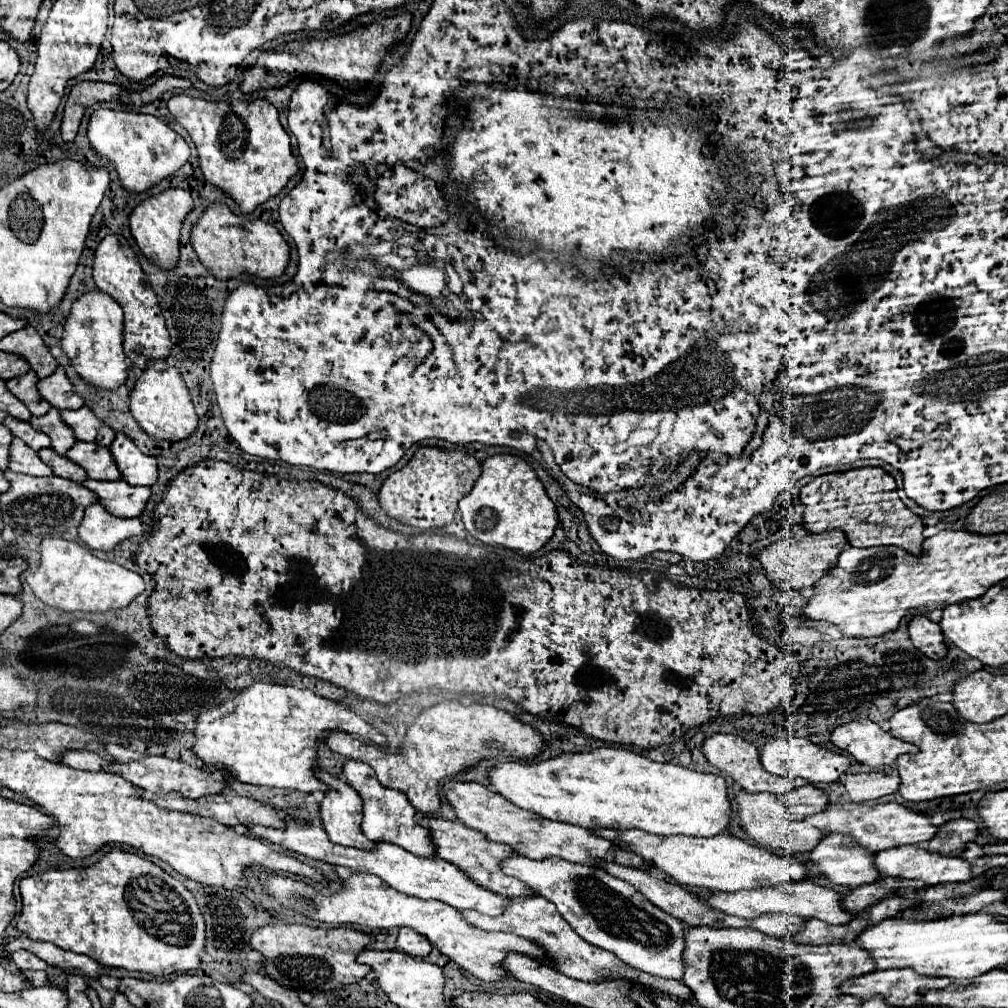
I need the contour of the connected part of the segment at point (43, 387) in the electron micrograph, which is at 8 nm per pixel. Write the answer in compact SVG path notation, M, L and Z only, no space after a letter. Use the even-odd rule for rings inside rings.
M62 366L56 368L54 374L38 382L38 390L44 400L48 400L58 410L78 410L84 406L82 396L74 390Z

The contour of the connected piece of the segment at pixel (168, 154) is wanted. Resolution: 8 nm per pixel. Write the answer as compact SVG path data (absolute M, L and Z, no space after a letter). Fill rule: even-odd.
M100 108L90 116L88 140L100 156L112 160L122 186L130 192L144 192L158 180L172 176L180 166L186 164L190 156L186 140L166 122L150 114Z

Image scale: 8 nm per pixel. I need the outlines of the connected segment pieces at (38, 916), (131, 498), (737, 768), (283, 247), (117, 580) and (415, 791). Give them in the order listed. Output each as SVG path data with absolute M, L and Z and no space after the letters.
M112 848L96 864L86 868L46 870L20 880L22 914L16 922L18 930L32 940L44 940L86 954L102 966L148 972L154 976L168 976L174 972L188 972L200 966L200 950L204 948L204 918L194 896L172 874L164 872L140 854Z
M86 480L86 488L92 488L92 492L98 494L98 500L102 506L108 508L108 512L120 516L120 518L134 518L140 516L148 504L148 498L152 494L152 488L148 486L130 486L126 480L114 480L114 482L98 482L98 480Z
M714 734L710 738L704 740L702 744L702 752L708 758L708 762L712 766L716 766L718 770L726 772L728 776L732 776L732 780L736 784L740 784L746 792L772 792L772 794L786 794L792 790L792 778L784 778L784 776L774 776L770 772L766 772L760 764L760 754L758 750L742 740L740 736L734 734Z
M218 202L210 204L192 226L190 242L200 262L204 262L214 276L224 280L234 278L240 272L250 272L260 278L274 278L284 272L290 260L290 246L274 224L268 224L260 218L250 220L246 216L236 216L226 204Z
M42 538L40 544L40 566L34 574L26 576L26 582L34 594L48 606L62 608L68 612L106 612L128 606L142 590L144 580L140 574L110 562L96 558L86 546L60 538Z
M444 700L420 710L398 750L366 744L344 732L332 732L326 738L326 746L336 754L370 764L382 786L402 790L418 812L436 812L440 808L438 788L446 776L454 776L482 758L534 758L542 750L544 740L536 730L500 708L478 702L462 704L458 700Z

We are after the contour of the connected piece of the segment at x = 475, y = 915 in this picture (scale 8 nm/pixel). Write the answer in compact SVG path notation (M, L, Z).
M538 894L536 896L508 898L508 906L504 908L504 914L500 914L500 916L484 916L484 914L480 914L476 910L462 910L460 914L468 924L478 926L482 930L512 932L516 936L532 940L536 946L540 946L546 952L548 960L566 976L586 980L586 982L592 982L596 978L626 978L626 980L642 984L646 988L672 994L672 996L676 996L680 1000L684 1000L684 998L688 998L692 994L688 990L688 986L684 986L678 980L668 980L668 978L660 978L660 976L652 976L652 974L634 970L632 966L620 962L612 952L606 952L602 948L596 948L596 946L588 944L586 940L576 936L576 932L568 926L568 922L564 922L564 918L560 918L560 914L556 914L556 906L552 906L552 902L548 902L546 898L542 898Z

